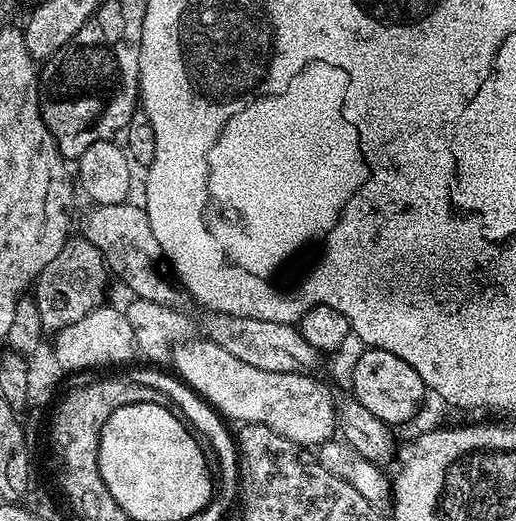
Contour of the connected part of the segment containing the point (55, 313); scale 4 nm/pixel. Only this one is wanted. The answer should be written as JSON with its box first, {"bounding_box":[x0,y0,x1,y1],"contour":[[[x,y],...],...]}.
{"bounding_box":[33,236,109,332],"contour":[[[82,236],[68,237],[61,252],[57,252],[57,256],[45,264],[33,287],[33,299],[40,310],[44,331],[58,332],[71,324],[77,324],[77,320],[89,316],[89,312],[104,305],[107,278],[109,271],[103,263],[101,252],[97,252],[97,248],[93,248],[93,244],[89,244]]]}

